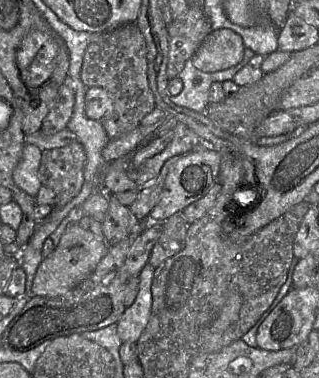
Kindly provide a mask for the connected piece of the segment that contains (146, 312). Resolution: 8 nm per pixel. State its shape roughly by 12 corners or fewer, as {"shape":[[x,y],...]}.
{"shape":[[155,268],[139,274],[138,292],[118,320],[122,342],[135,343],[151,313]]}

